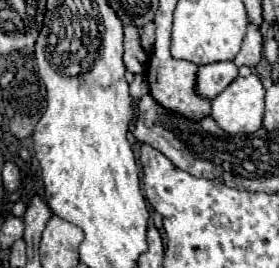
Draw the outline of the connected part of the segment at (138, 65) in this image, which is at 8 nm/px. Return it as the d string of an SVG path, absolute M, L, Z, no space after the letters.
M129 24L125 26L125 56L123 62L127 66L129 72L133 74L143 74L145 66L147 66L147 54L141 48L139 42L139 28Z

